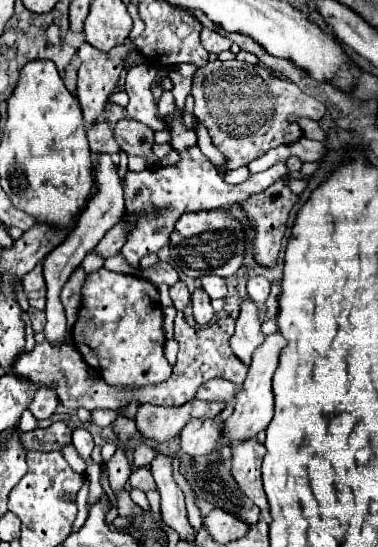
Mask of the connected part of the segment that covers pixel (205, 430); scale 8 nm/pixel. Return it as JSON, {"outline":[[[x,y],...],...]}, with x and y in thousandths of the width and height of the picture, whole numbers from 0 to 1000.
{"outline":[[[513,766],[476,792],[476,821],[508,839],[550,832],[566,824],[571,810],[582,806],[582,795],[587,795],[587,773],[566,777],[556,766],[545,770]]]}

